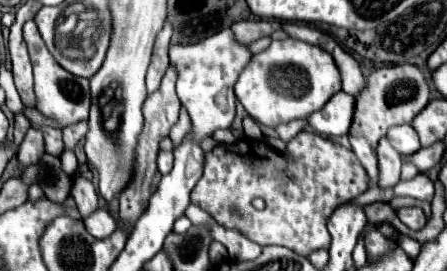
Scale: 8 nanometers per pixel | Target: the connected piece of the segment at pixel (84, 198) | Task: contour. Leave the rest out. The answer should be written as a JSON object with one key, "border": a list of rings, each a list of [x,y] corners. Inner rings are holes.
{"border":[[[75,177],[73,187],[71,187],[71,195],[73,195],[83,219],[99,209],[99,197],[97,197],[97,191],[89,179]]]}

